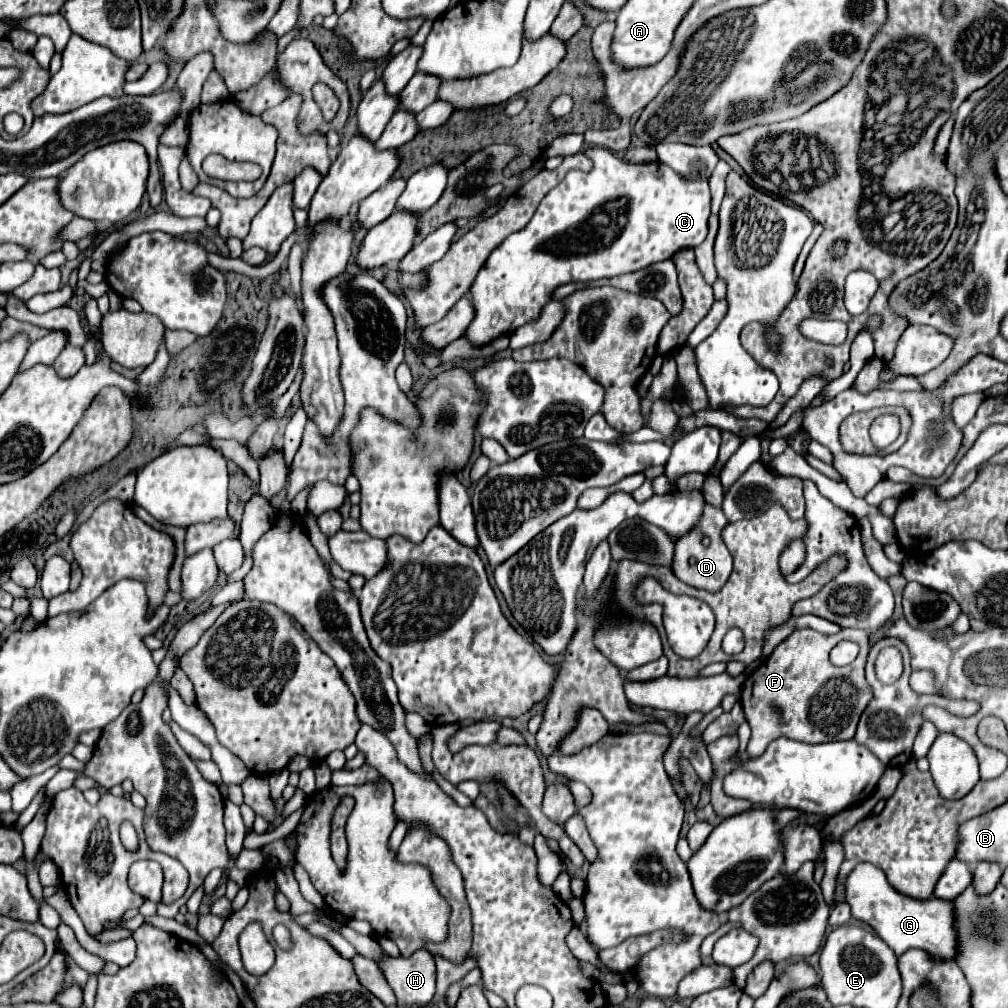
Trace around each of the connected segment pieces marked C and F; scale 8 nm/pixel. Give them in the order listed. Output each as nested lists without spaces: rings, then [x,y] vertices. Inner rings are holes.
[[[588,147],[586,155],[594,161],[594,169],[590,173],[570,169],[564,181],[542,199],[530,223],[504,239],[476,275],[468,291],[474,305],[474,319],[464,333],[474,347],[488,345],[500,335],[512,335],[514,329],[536,321],[544,305],[552,299],[552,291],[560,285],[632,273],[646,265],[666,261],[680,249],[698,247],[706,239],[711,214],[708,181],[682,179],[662,163],[630,165],[602,147]]]
[[[814,629],[792,631],[790,637],[786,637],[786,641],[782,641],[774,653],[754,669],[742,685],[740,703],[752,729],[748,755],[760,757],[770,741],[780,735],[802,743],[852,739],[862,711],[874,697],[864,675],[868,653],[868,633],[860,629],[844,629],[832,635],[824,635]],[[844,639],[858,643],[860,653],[850,665],[836,667],[830,663],[830,651]],[[774,707],[778,707],[780,713],[776,713]]]

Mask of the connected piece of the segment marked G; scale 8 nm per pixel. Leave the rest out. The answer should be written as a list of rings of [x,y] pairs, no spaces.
[[[860,863],[848,875],[846,881],[846,899],[852,907],[852,917],[868,923],[878,937],[892,947],[896,955],[902,955],[908,949],[924,949],[936,957],[956,959],[958,955],[958,937],[954,931],[954,903],[938,901],[930,897],[926,901],[910,899],[906,895],[898,895],[886,881],[882,869],[874,867],[872,863]]]

